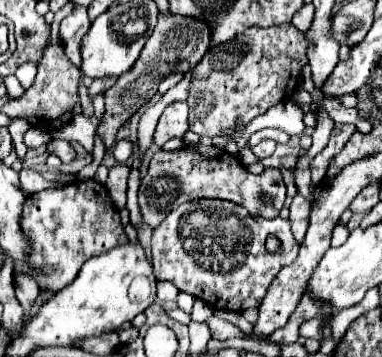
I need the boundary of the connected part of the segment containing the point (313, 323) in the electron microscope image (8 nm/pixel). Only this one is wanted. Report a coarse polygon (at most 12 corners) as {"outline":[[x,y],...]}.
{"outline":[[318,317],[302,323],[299,334],[321,340],[322,321]]}

